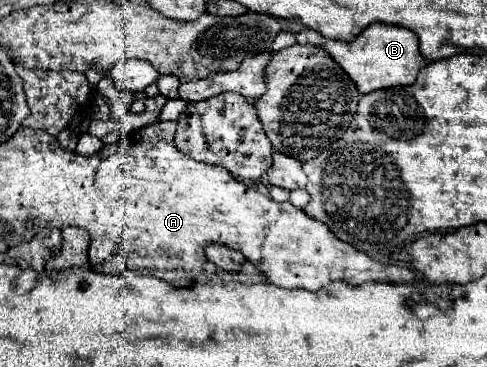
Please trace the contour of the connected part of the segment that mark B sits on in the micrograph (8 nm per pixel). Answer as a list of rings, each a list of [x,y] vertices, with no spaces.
[[[381,22],[371,24],[351,44],[339,40],[327,40],[319,36],[315,30],[303,28],[297,34],[297,42],[325,48],[337,60],[337,64],[349,74],[349,78],[357,84],[357,90],[361,94],[369,94],[381,88],[409,86],[415,82],[419,70],[427,64],[427,60],[423,60],[423,56],[419,54],[419,38],[415,36],[415,32],[393,24],[381,24]]]

